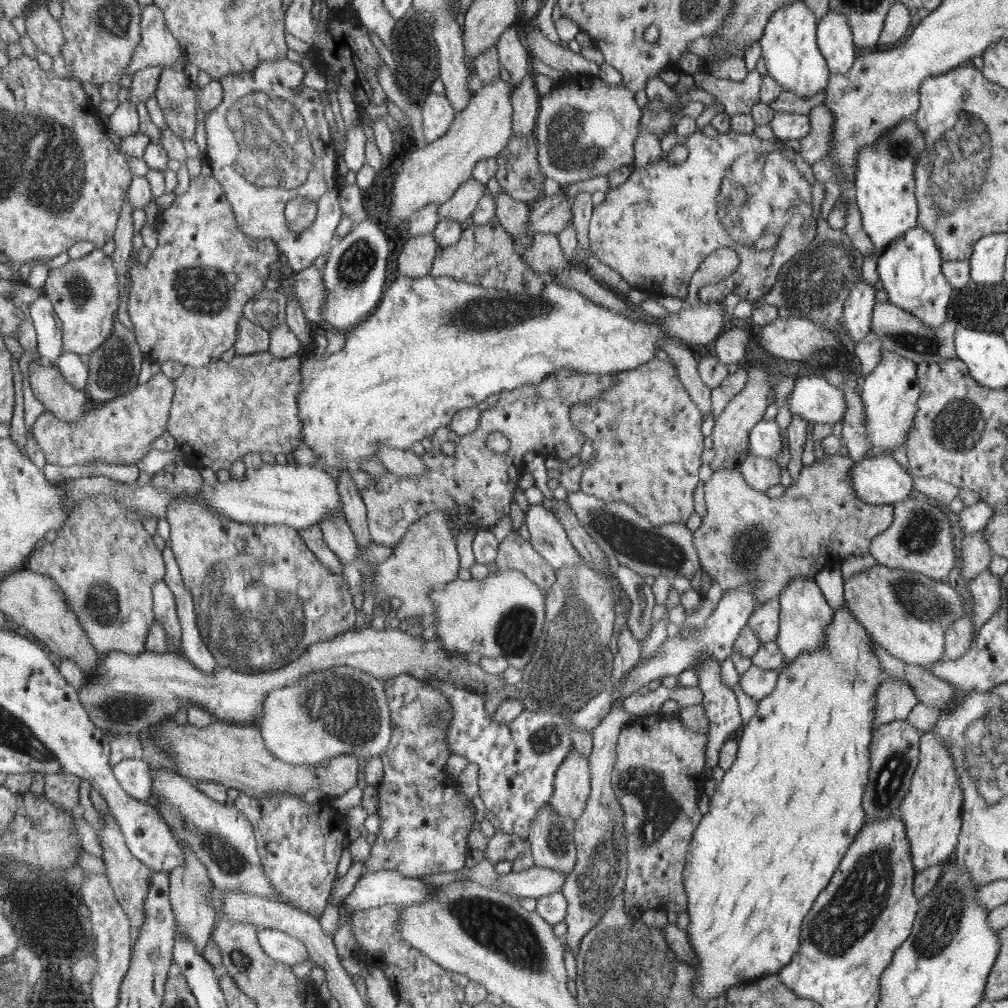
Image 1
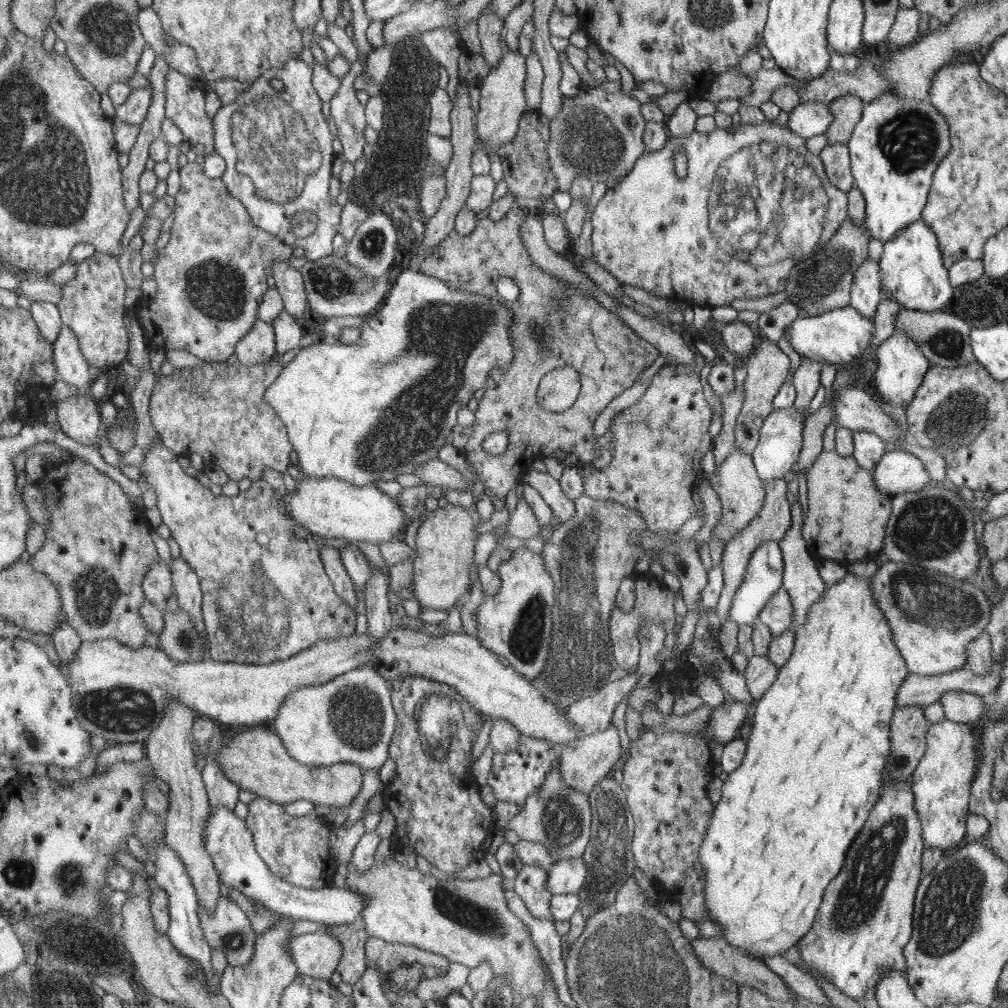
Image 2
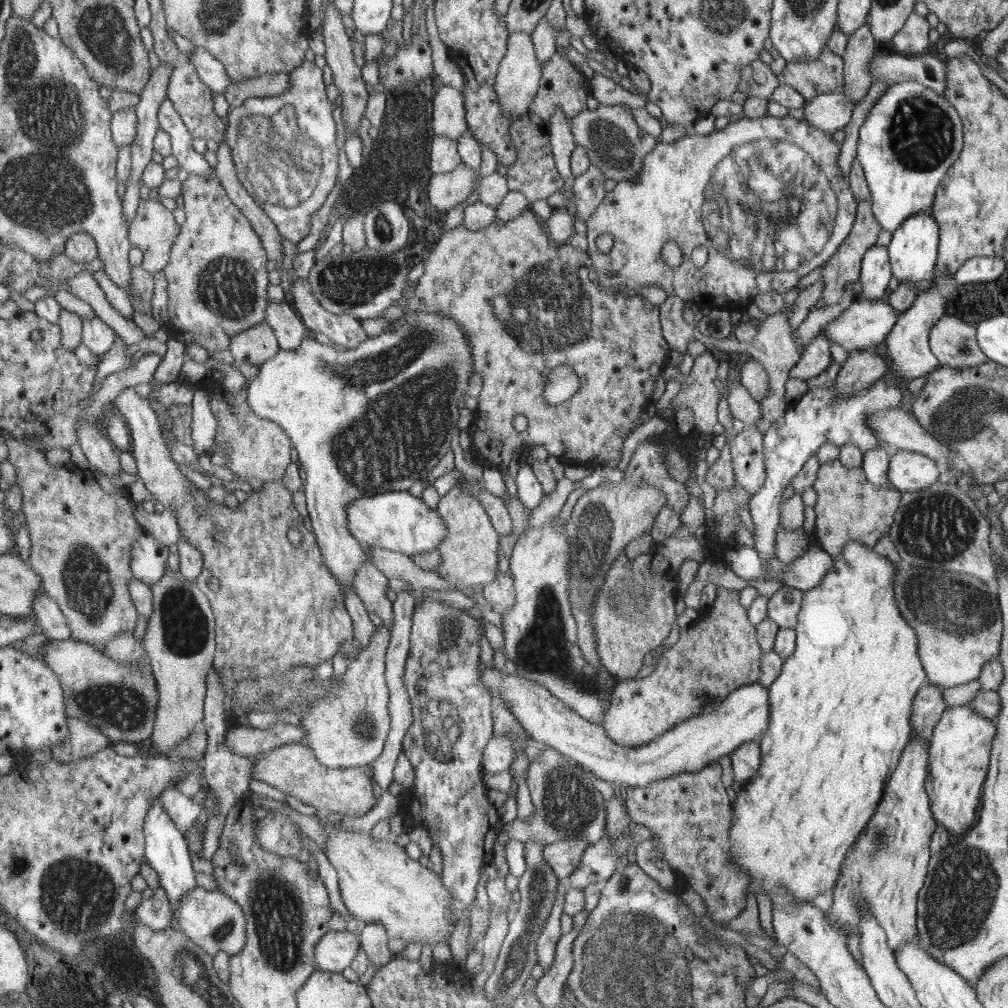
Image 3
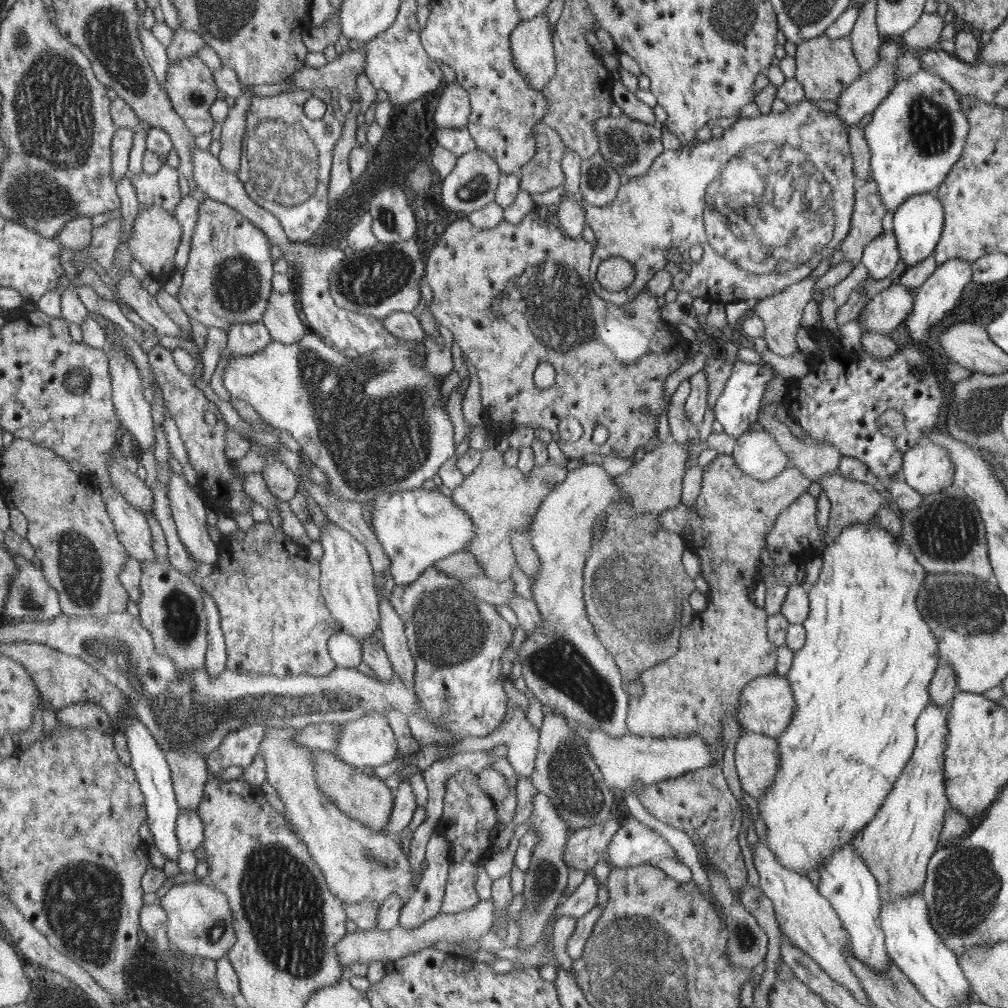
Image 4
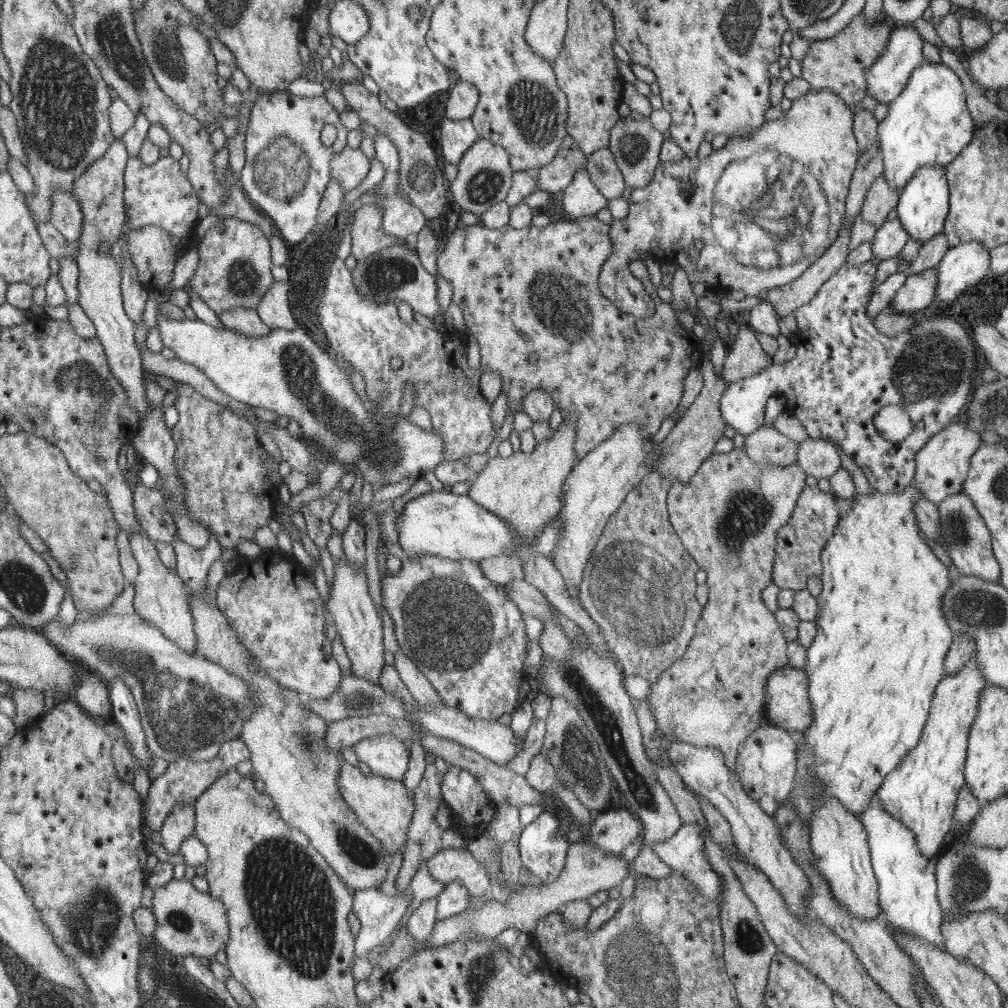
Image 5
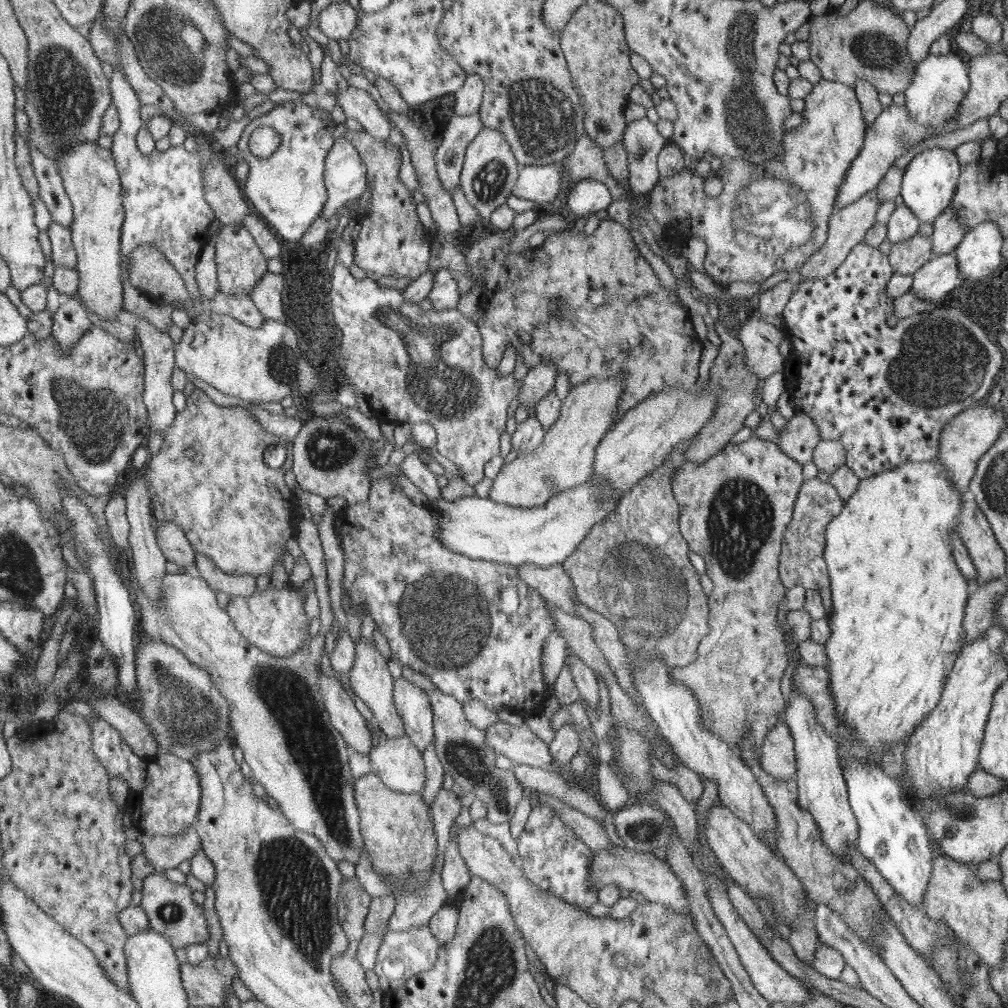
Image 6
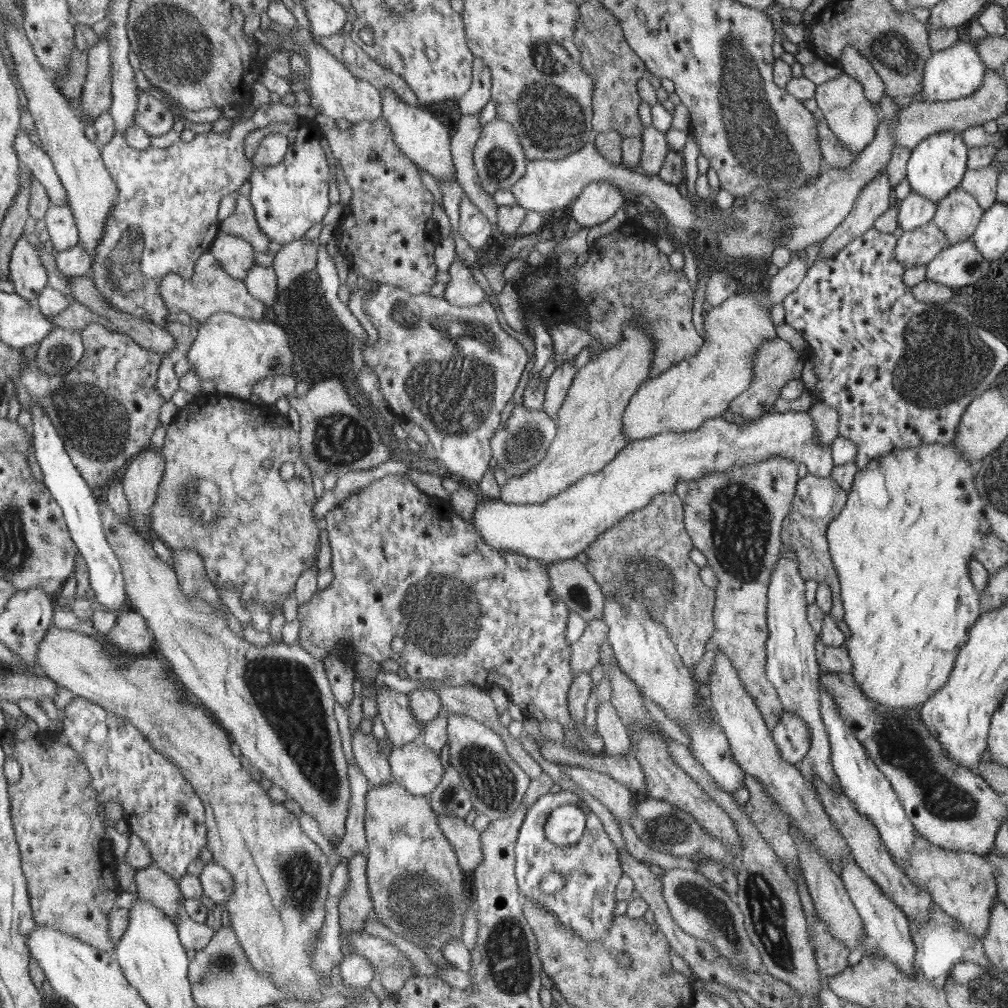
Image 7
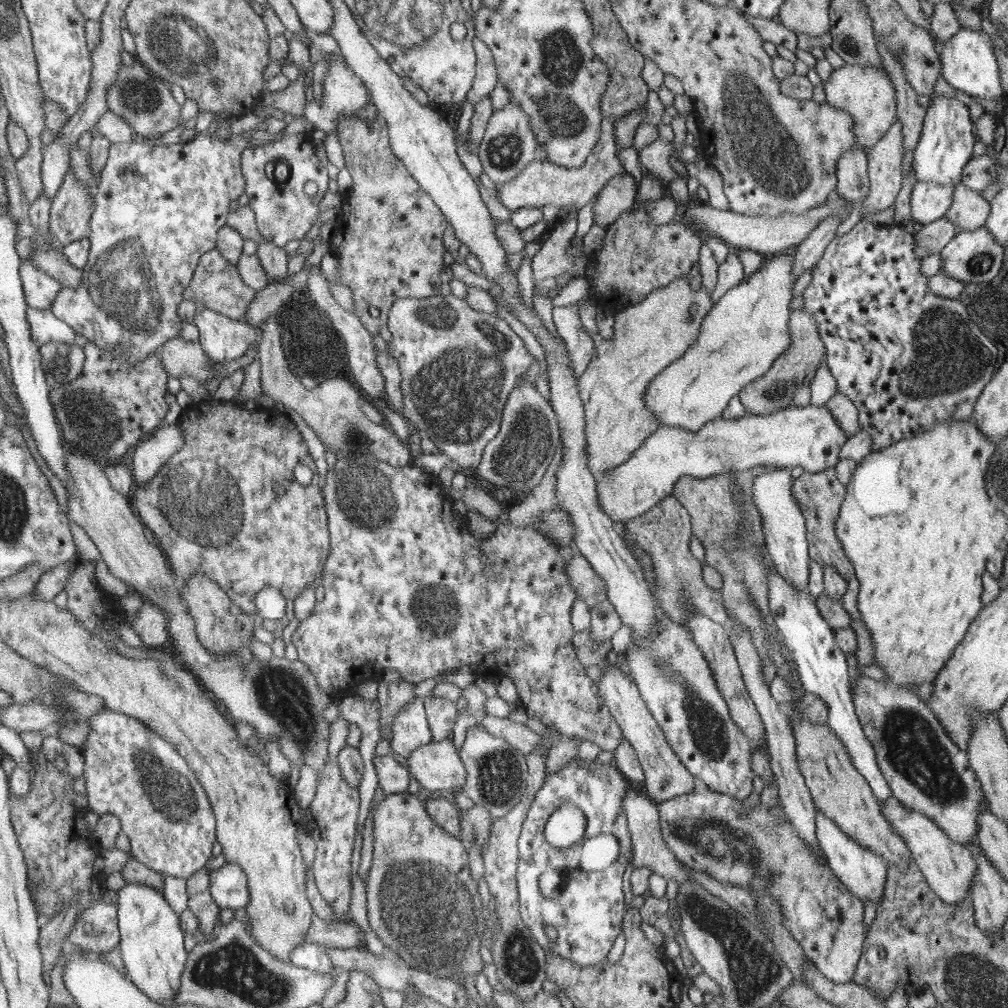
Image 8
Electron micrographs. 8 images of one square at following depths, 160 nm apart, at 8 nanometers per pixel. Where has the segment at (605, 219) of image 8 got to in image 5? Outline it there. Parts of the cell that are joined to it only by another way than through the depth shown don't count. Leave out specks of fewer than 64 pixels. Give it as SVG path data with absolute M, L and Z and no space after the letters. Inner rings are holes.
M581 167L576 172L572 182L564 189L562 204L570 218L582 220L596 215L598 210L607 207L607 198L592 182L586 168Z

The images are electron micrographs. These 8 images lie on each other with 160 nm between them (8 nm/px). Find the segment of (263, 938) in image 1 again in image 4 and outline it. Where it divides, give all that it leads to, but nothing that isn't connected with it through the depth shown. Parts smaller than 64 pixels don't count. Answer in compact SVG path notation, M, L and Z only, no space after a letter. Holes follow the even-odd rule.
M480 900L479 906L472 908L470 912L460 912L458 915L438 913L428 919L422 926L407 929L396 925L392 928L362 930L357 929L348 933L342 940L336 943L336 952L341 965L347 966L355 962L370 965L376 964L377 960L394 962L406 955L414 954L423 948L429 949L436 942L453 942L457 944L463 940L477 940L483 934L492 933L491 928L495 923L494 904L492 900Z

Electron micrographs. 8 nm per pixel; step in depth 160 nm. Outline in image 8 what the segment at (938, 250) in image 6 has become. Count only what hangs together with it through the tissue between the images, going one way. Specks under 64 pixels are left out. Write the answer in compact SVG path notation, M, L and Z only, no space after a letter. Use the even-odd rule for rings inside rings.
M960 182L955 186L952 204L944 217L957 226L958 232L973 231L985 226L990 211L991 202Z

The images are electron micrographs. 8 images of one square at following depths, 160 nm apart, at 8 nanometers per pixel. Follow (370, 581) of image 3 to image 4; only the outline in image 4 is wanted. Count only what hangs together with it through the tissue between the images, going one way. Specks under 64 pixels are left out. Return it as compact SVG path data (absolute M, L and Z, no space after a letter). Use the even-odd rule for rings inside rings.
M388 594L384 601L380 601L382 619L380 632L382 632L382 646L397 678L410 688L415 684L415 657L412 656L410 645L407 643L407 633L402 617L395 611L390 603Z

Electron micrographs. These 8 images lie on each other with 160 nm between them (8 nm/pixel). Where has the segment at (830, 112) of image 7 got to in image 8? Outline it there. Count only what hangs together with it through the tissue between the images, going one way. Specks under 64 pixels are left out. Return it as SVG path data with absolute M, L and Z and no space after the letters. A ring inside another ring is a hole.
M844 65L833 69L828 81L823 84L826 102L852 115L855 120L853 131L860 148L865 151L874 146L896 121L896 89L886 73L883 66Z

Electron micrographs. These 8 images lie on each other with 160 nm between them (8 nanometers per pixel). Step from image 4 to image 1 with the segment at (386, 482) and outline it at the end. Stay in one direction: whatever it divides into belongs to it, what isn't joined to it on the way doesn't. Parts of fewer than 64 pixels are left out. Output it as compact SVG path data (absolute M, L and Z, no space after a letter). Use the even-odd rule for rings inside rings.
M427 275L420 278L406 278L398 276L390 288L385 290L380 306L370 314L370 317L358 324L348 332L346 345L344 349L330 354L328 358L322 358L323 351L306 353L304 366L300 370L303 375L303 391L299 392L299 411L300 418L304 422L304 445L316 452L319 458L318 466L323 468L358 468L362 460L376 459L375 455L379 446L395 446L402 450L412 450L416 442L424 440L426 436L433 436L434 432L439 431L441 427L449 427L452 418L459 410L476 407L478 403L486 400L490 394L501 393L504 391L514 391L515 388L524 385L537 385L544 378L558 371L566 369L567 371L579 372L582 374L603 375L606 373L620 373L622 371L631 371L643 366L650 360L655 359L655 354L660 350L660 342L666 338L672 338L680 344L686 344L691 348L701 348L710 345L717 336L724 332L729 326L725 321L726 309L723 307L723 301L720 303L702 303L700 307L691 307L683 304L678 314L669 314L663 320L652 318L643 314L638 319L624 317L624 314L614 313L594 301L588 301L583 294L572 289L566 289L564 286L558 286L551 281L544 284L544 291L536 299L527 298L525 295L518 295L508 291L498 291L495 289L486 289L480 286L472 285L466 281L454 280L448 277L432 277Z

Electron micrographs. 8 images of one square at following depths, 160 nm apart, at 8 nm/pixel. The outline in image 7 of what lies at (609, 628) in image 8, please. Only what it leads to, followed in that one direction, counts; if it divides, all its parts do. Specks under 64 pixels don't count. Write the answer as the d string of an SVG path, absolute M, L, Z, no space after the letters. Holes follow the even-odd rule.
M592 619L576 643L572 643L571 671L577 677L582 671L590 671L601 658L601 644L607 640L608 623L603 619Z

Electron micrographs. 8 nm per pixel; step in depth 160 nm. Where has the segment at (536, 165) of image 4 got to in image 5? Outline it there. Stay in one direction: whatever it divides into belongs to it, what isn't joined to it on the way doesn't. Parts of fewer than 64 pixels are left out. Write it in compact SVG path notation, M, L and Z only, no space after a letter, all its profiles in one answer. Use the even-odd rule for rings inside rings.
M567 136L557 150L556 156L548 163L536 170L540 190L549 193L564 190L575 177L579 168L586 168L586 156L575 138Z

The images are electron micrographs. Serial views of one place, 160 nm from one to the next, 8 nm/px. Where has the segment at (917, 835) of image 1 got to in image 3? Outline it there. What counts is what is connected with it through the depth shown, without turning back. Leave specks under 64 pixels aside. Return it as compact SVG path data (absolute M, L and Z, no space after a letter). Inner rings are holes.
M954 705L943 712L933 726L929 740L926 796L934 820L950 834L969 831L977 821L984 780L990 767L990 754L997 726L968 705Z

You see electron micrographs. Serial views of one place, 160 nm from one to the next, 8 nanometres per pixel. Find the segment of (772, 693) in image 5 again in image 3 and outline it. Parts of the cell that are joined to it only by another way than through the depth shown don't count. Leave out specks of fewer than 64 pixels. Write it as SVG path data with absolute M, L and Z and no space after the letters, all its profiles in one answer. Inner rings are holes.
M482 662L481 675L493 698L505 700L532 739L553 746L564 757L593 773L596 779L606 780L612 786L648 787L654 781L680 773L700 772L704 765L732 755L741 744L759 740L769 727L769 687L756 681L732 691L711 713L685 720L644 746L625 747L616 744L603 725L580 716L573 705L548 692L545 686L518 673L490 669Z

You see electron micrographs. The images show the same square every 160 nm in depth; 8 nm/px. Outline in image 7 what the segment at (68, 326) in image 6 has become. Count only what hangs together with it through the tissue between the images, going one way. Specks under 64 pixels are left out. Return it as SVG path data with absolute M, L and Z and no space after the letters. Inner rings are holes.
M56 326L51 334L40 342L36 363L50 375L64 375L80 363L83 353L81 332Z

